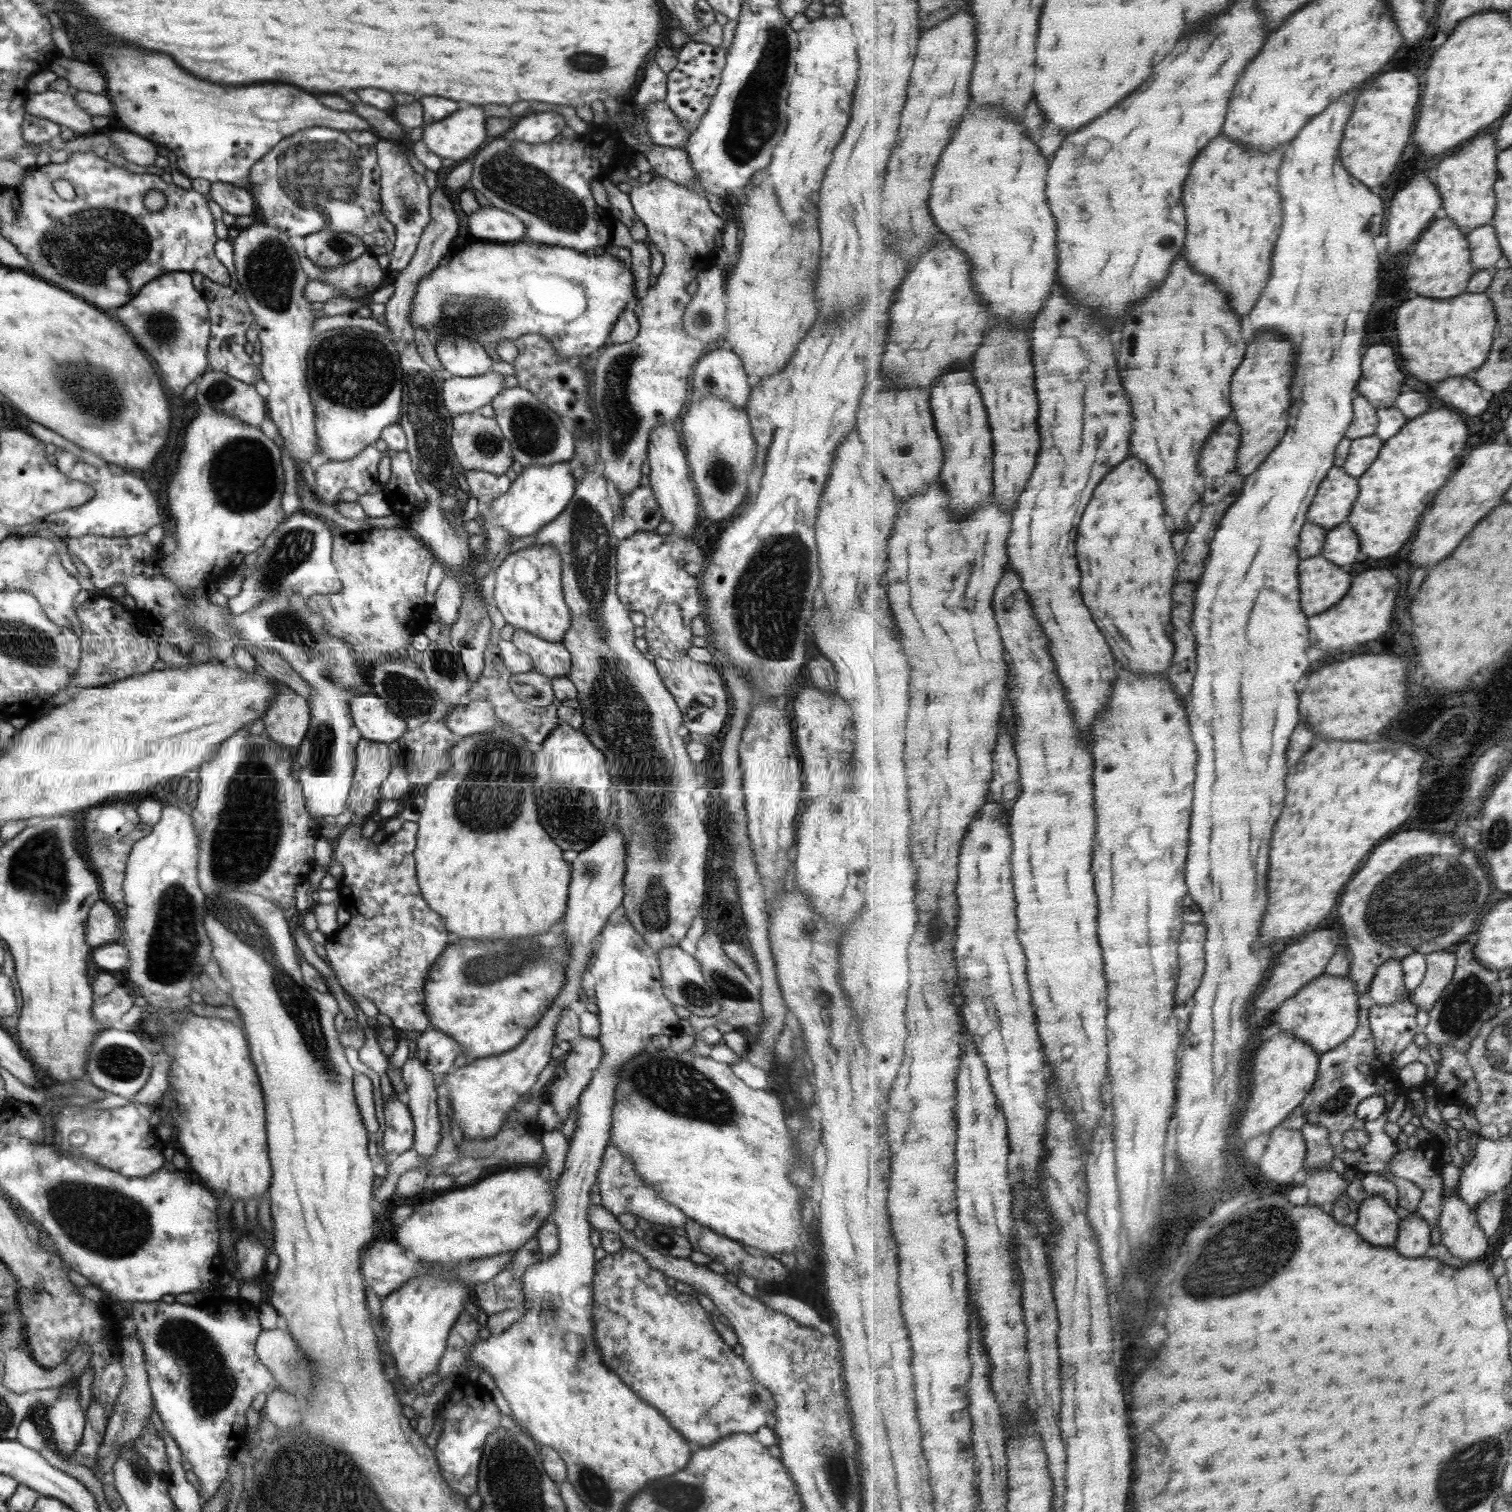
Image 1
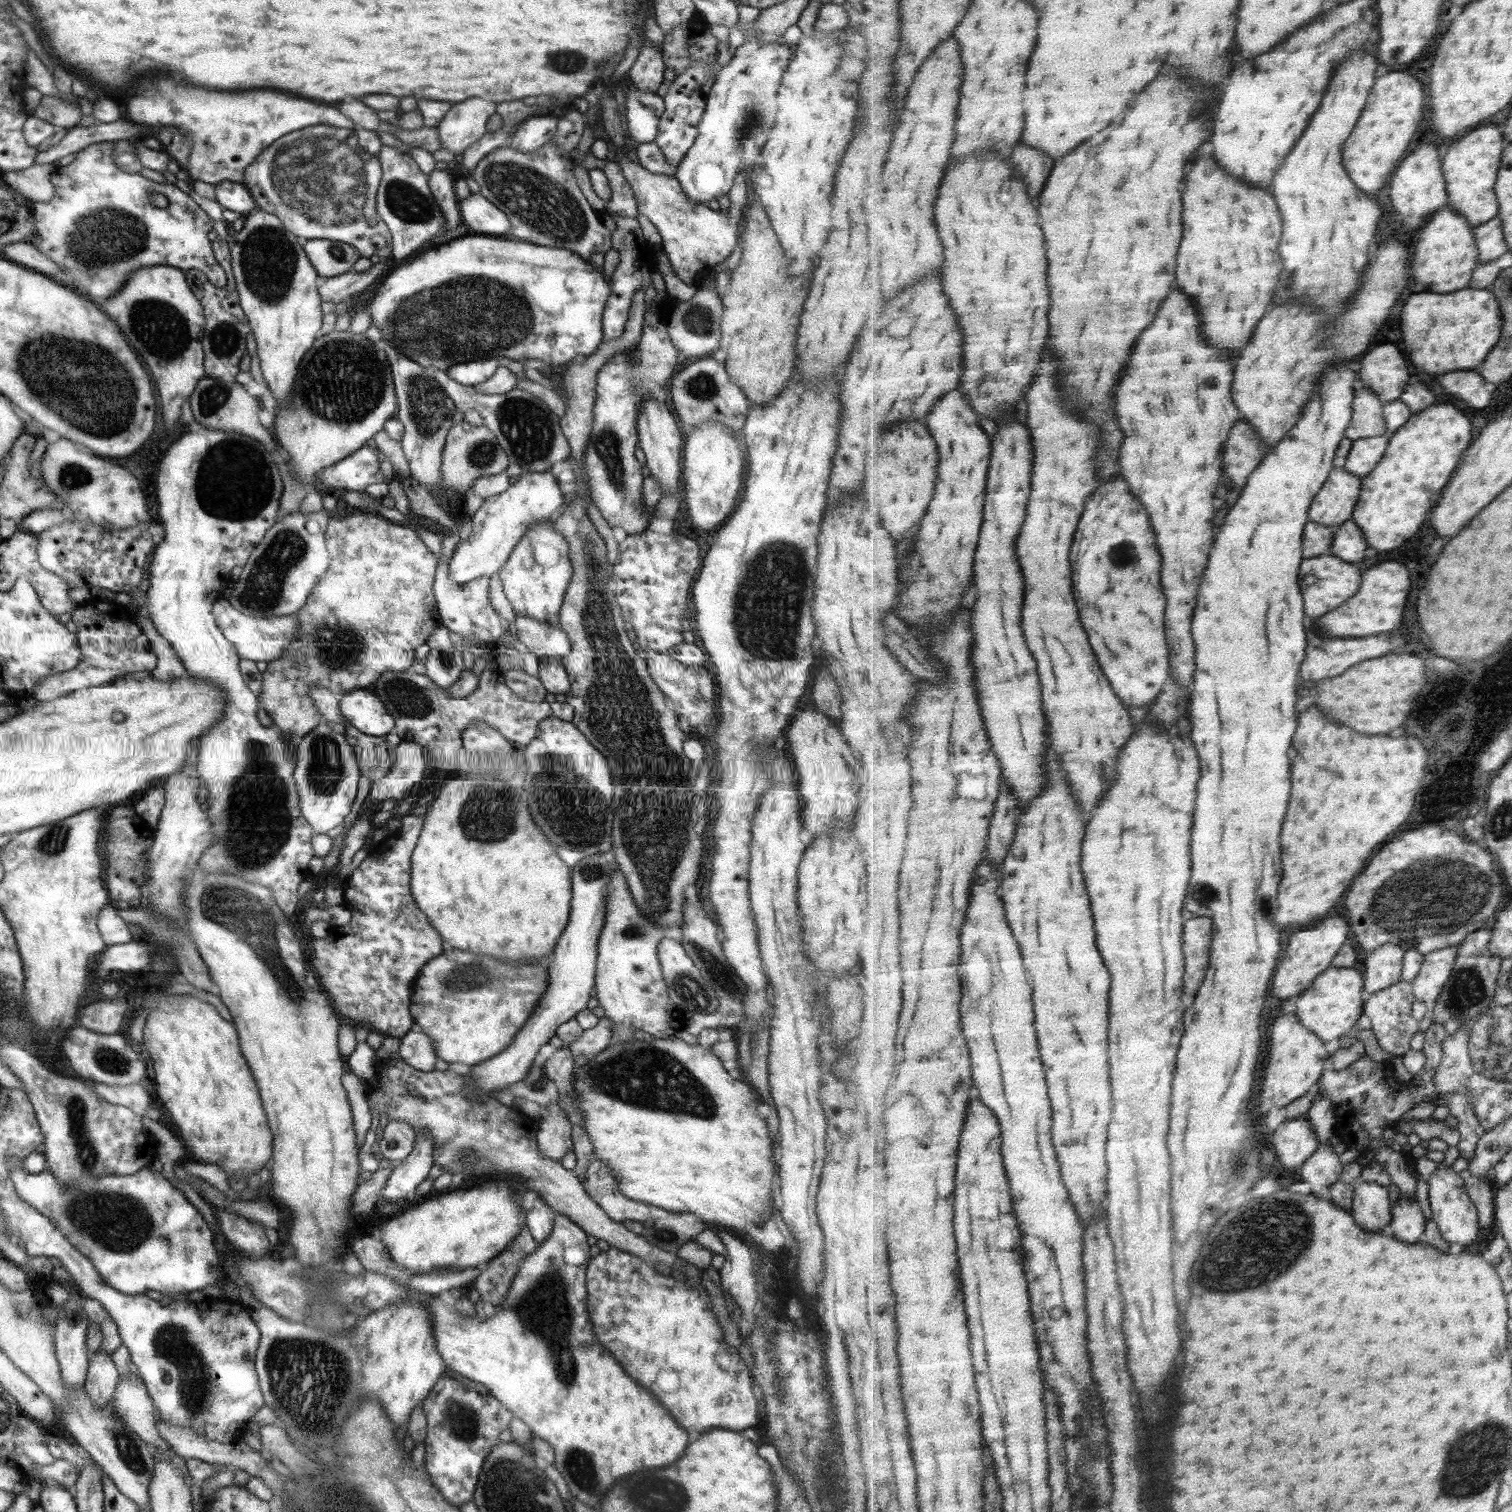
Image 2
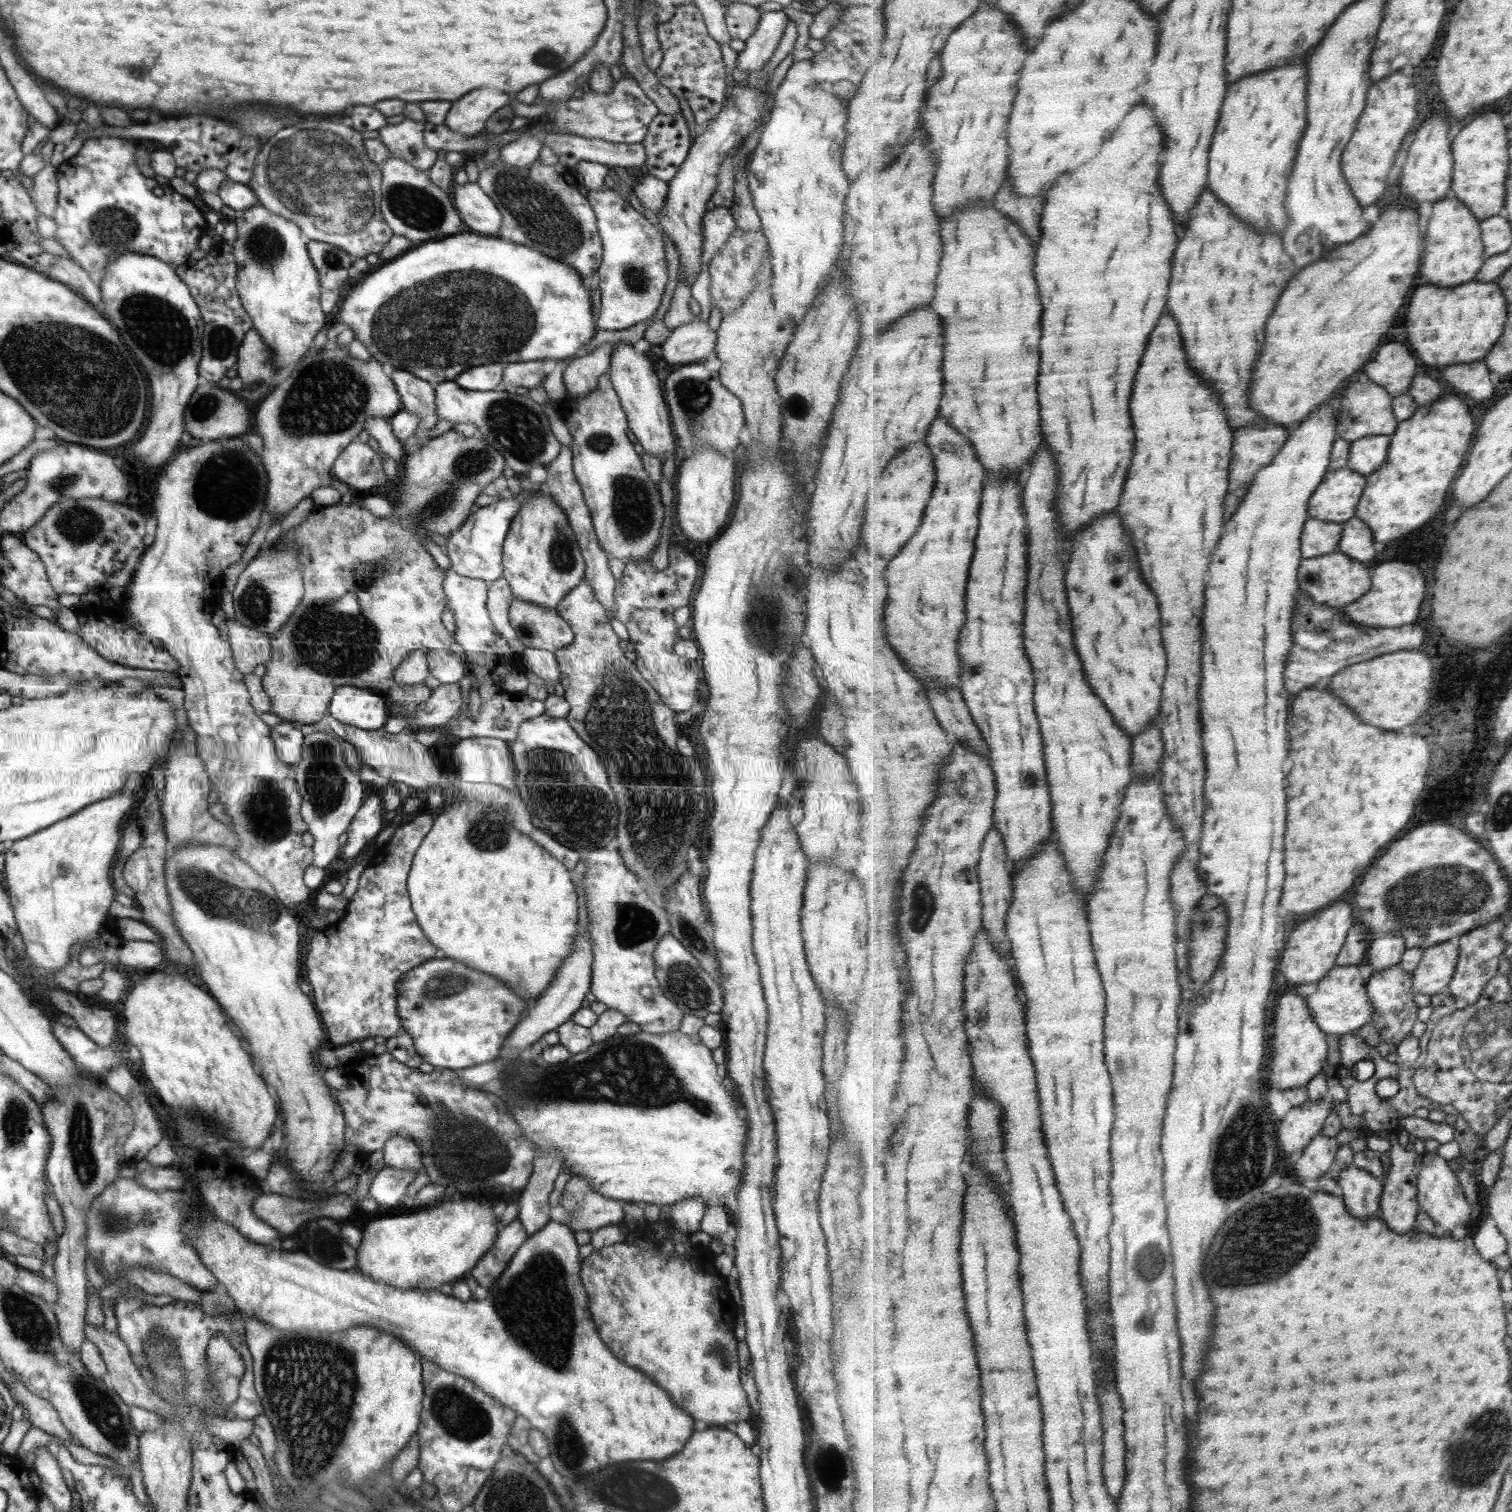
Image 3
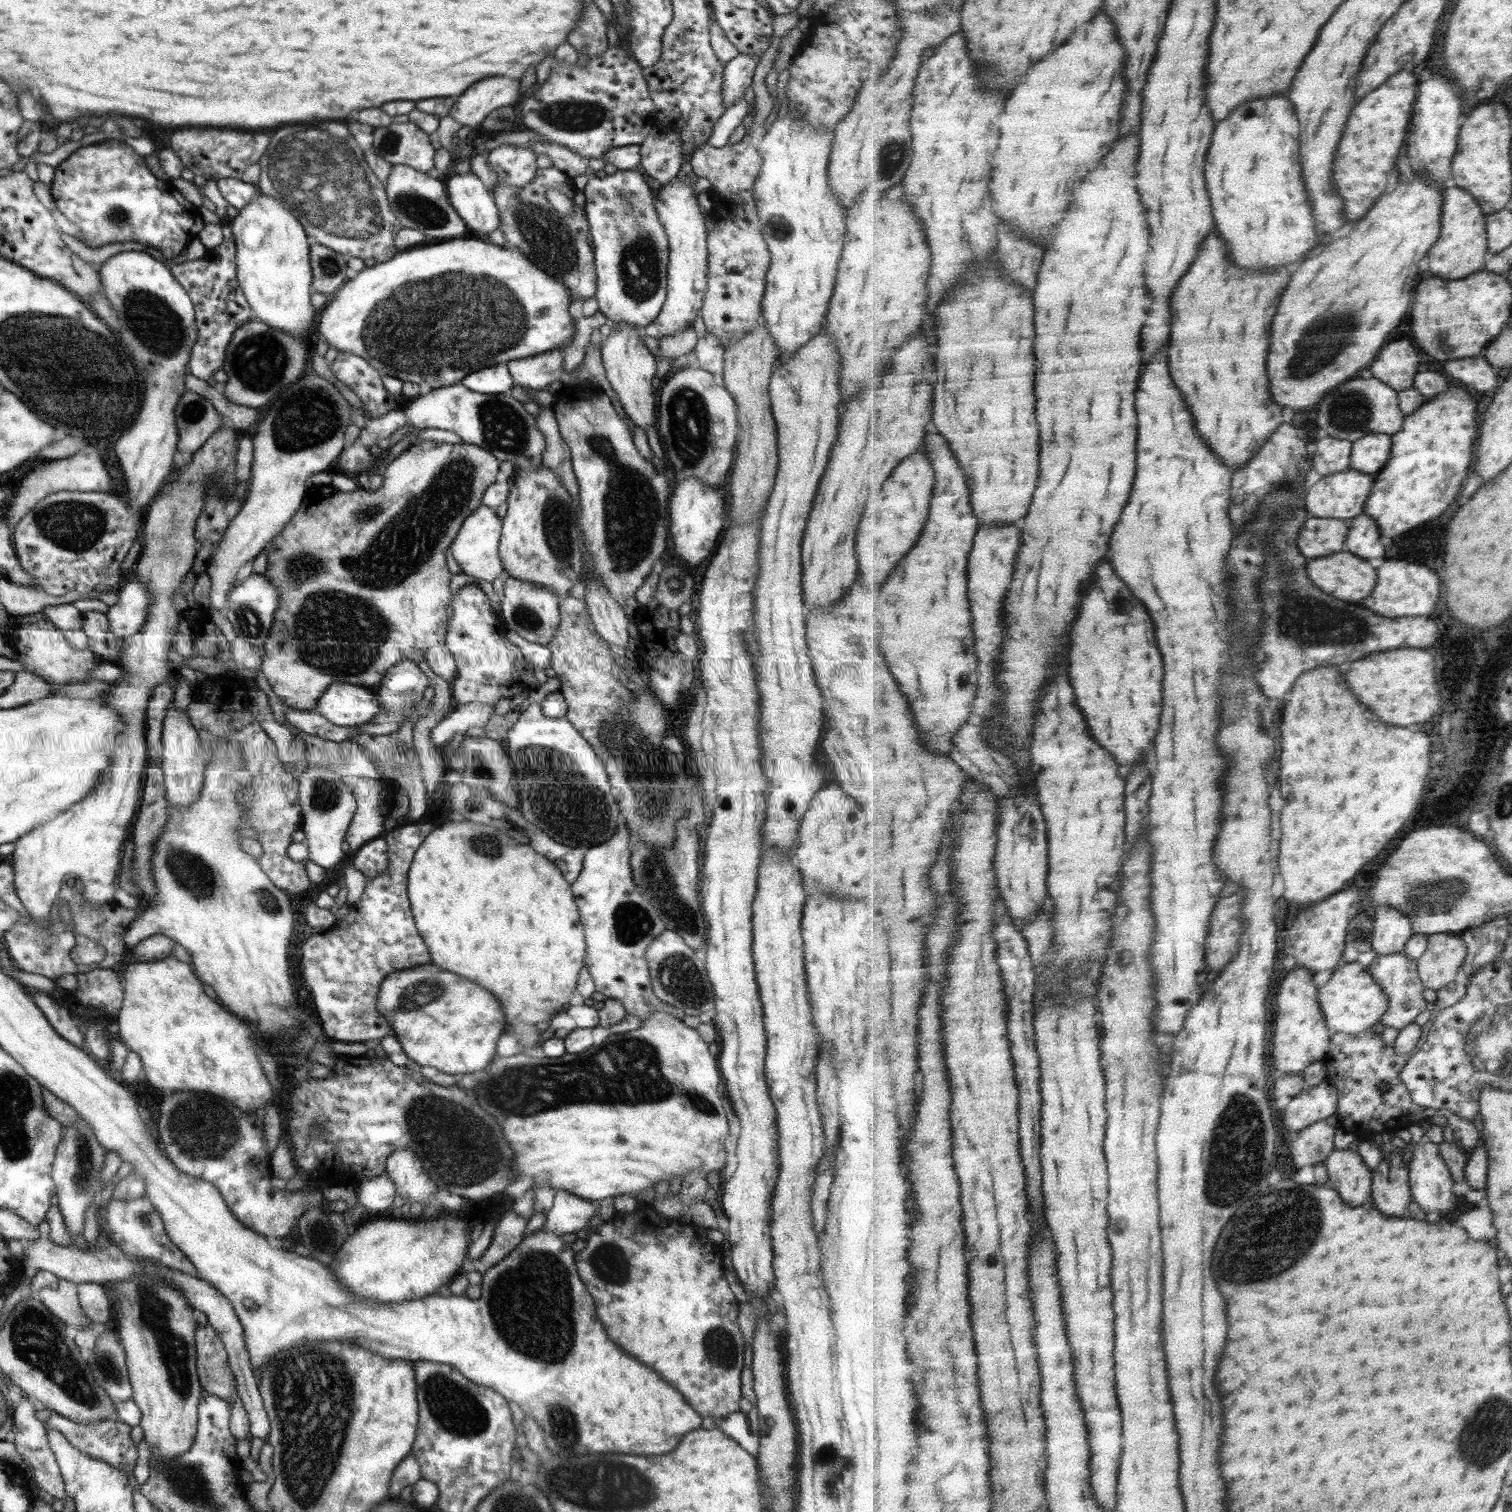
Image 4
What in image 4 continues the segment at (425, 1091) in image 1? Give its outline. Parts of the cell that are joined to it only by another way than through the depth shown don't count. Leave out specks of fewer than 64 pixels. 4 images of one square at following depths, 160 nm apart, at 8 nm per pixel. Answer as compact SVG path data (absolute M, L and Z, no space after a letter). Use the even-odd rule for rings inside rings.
M386 1172L354 1185L357 1202L370 1212L384 1212L396 1198L396 1187Z

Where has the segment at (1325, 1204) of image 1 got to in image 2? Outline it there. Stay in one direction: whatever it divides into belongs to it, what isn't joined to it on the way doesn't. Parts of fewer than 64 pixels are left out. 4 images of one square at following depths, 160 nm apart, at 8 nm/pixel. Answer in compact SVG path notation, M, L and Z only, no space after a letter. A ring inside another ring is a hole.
M1331 1143L1319 1146L1314 1156L1302 1167L1302 1180L1313 1186L1313 1192L1330 1189L1333 1184L1342 1181L1345 1164Z

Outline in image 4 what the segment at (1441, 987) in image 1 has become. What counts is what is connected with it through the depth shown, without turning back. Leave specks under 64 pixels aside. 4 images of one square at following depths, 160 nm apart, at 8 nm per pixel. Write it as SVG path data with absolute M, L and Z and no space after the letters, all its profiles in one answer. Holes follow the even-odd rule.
M1440 933L1431 937L1429 949L1419 960L1419 971L1427 988L1442 990L1462 974L1469 953L1462 934Z

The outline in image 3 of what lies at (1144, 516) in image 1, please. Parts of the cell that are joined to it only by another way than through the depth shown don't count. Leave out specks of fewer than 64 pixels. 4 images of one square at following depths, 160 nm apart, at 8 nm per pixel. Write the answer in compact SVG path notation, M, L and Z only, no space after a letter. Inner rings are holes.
M1108 513L1093 520L1072 540L1072 559L1068 566L1068 594L1076 622L1076 644L1092 688L1116 717L1116 722L1132 737L1151 728L1163 710L1164 682L1168 674L1168 654L1162 640L1162 612L1154 590L1142 576L1138 550L1120 514Z

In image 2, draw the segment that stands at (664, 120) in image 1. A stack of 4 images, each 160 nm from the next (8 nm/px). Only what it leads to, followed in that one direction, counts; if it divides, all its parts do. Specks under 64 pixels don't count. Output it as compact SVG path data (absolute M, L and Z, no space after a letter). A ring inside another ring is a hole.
M627 89L626 128L636 142L649 143L655 140L658 123L665 110L665 101L656 93Z

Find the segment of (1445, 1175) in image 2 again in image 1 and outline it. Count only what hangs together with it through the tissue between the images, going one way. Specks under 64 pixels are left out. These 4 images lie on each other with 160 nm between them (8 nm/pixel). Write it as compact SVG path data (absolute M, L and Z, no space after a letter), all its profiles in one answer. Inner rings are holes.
M1458 1191L1444 1197L1444 1212L1440 1223L1442 1242L1451 1250L1453 1255L1459 1256L1467 1263L1482 1261L1486 1252L1490 1250L1490 1240L1487 1231L1481 1225L1479 1214L1462 1198Z

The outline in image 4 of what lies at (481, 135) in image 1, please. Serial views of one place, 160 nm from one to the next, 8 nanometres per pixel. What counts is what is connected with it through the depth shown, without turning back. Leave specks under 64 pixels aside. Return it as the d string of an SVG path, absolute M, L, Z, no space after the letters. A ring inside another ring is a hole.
M490 76L472 84L452 106L449 115L464 126L480 126L494 110L517 106L521 98L520 80L508 76Z

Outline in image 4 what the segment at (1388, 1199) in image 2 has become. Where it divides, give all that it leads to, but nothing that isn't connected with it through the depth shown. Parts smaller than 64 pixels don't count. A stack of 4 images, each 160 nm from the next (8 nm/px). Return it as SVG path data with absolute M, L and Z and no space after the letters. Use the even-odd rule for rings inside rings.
M1336 1148L1324 1163L1331 1176L1330 1185L1340 1191L1346 1202L1359 1207L1374 1197L1375 1171L1367 1165L1359 1151Z

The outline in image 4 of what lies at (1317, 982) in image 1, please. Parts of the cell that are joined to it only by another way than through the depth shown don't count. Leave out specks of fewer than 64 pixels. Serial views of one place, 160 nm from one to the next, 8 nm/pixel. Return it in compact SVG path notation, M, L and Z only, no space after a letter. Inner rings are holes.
M1361 962L1337 967L1333 979L1320 987L1320 1002L1332 1034L1360 1034L1382 1022L1391 1007L1391 998L1377 978Z

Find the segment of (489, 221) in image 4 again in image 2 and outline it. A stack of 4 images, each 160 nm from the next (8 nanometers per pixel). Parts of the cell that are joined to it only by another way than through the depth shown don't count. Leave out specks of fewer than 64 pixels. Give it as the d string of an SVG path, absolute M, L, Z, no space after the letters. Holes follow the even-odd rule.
M470 193L467 198L460 199L459 209L464 224L468 224L478 234L500 236L512 228L506 214L481 193Z

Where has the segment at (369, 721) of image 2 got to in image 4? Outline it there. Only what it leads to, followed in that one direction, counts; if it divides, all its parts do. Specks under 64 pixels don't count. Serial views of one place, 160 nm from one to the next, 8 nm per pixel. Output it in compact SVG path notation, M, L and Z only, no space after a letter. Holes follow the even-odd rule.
M332 682L318 699L315 709L336 726L360 726L378 711L377 695L368 688Z

